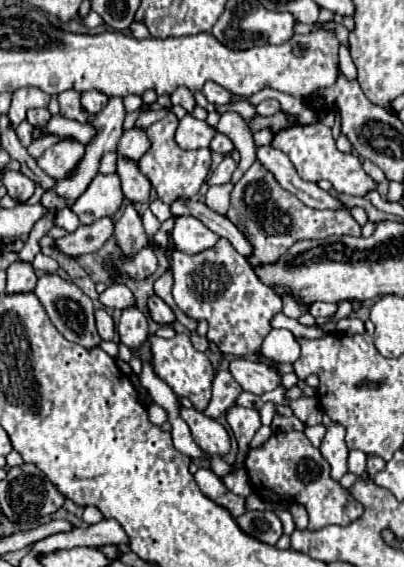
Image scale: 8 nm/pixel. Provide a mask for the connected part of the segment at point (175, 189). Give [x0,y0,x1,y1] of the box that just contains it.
[139,112,211,204]

